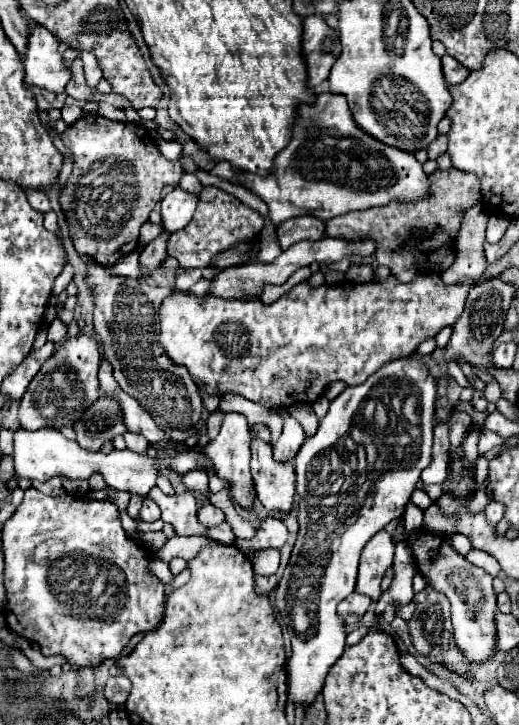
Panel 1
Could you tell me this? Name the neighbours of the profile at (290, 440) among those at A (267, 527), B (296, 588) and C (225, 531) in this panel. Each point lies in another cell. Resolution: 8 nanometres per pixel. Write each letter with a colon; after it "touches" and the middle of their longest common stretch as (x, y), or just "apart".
A: apart
B: touches (299, 448)
C: apart

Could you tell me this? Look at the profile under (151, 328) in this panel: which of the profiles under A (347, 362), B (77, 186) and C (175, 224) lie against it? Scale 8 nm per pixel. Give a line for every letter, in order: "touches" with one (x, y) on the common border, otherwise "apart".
A: touches (164, 349)
B: touches (102, 264)
C: apart

